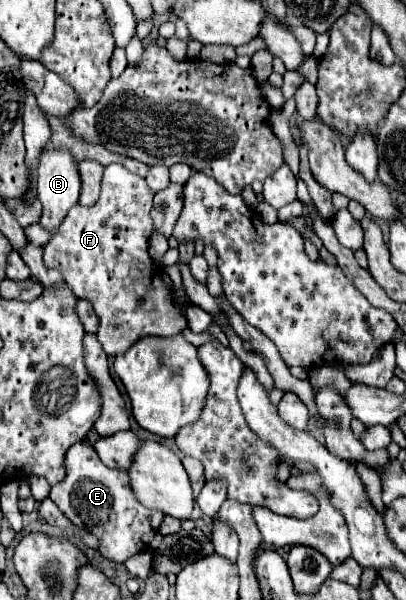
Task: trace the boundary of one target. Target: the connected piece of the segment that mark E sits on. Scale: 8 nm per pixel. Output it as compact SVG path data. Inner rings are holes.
M80 441L66 453L66 477L62 483L50 489L50 499L60 511L72 519L74 525L94 533L100 539L100 553L112 561L124 563L128 557L144 551L164 519L164 513L152 511L136 501L128 473L120 469L108 469L92 445Z

